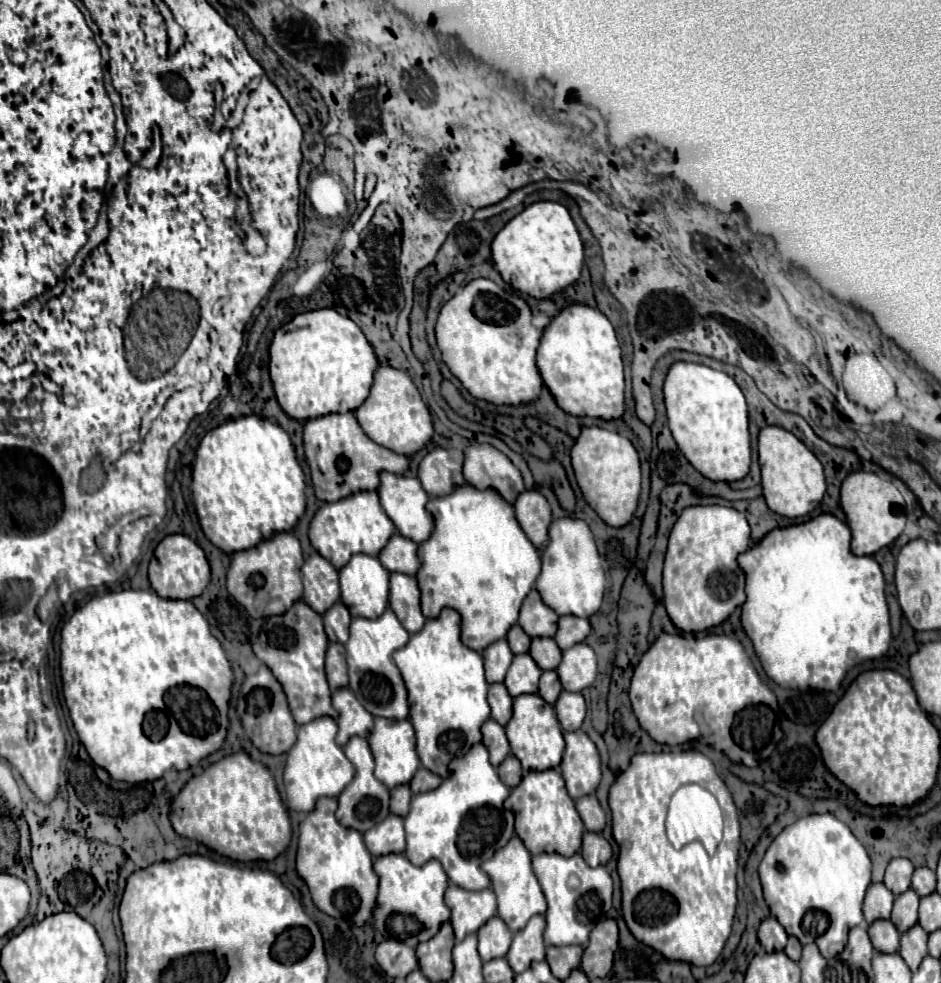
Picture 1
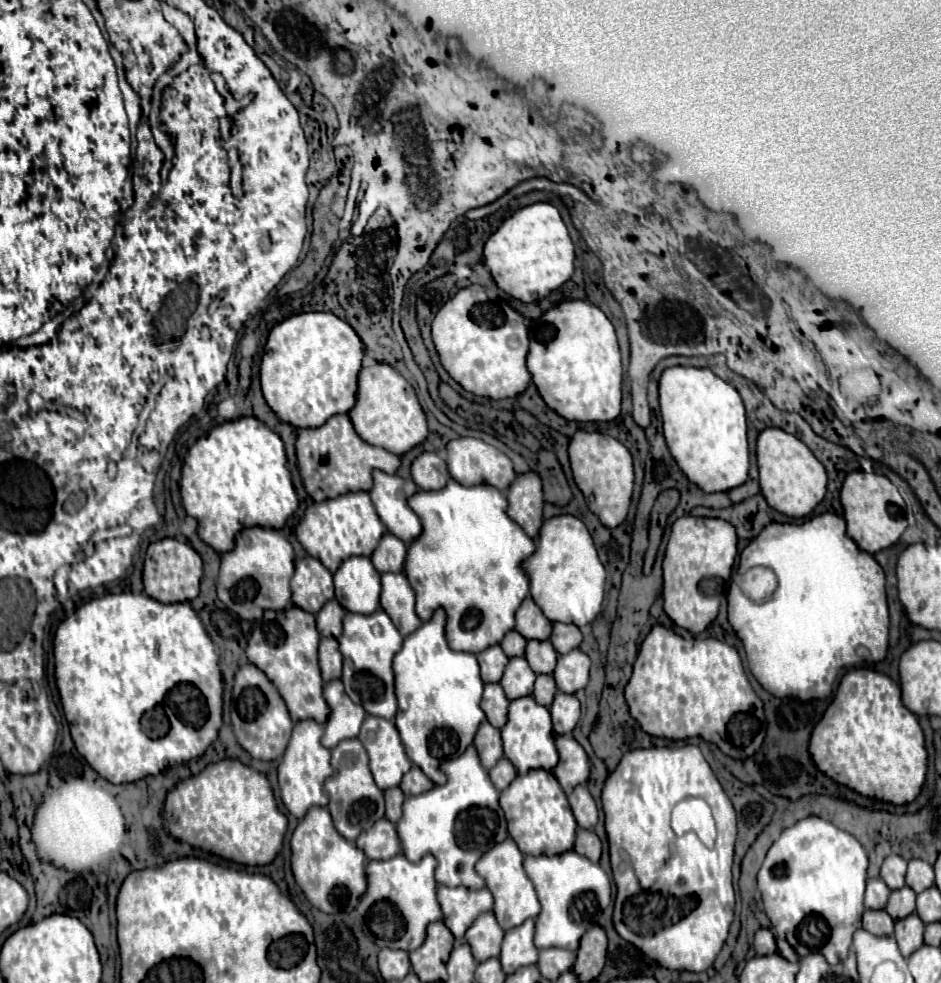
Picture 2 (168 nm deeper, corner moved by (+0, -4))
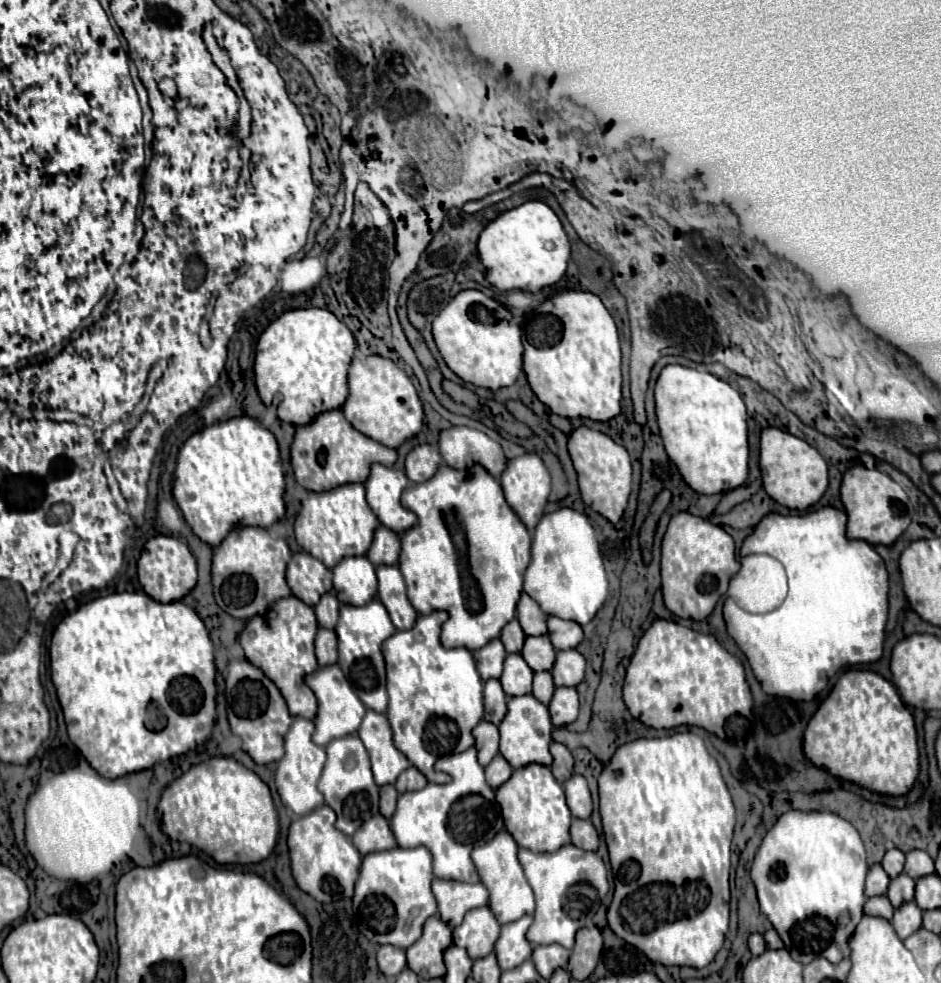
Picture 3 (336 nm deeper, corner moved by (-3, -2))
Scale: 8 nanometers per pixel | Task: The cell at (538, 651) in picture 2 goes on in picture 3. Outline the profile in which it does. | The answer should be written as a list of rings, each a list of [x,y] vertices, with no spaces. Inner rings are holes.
[[[547,635],[527,637],[521,655],[533,671],[551,671],[551,665],[555,663],[555,649]]]

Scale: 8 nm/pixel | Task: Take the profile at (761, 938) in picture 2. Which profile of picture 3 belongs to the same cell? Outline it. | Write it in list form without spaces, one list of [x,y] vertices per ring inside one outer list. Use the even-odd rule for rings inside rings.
[[[753,933],[749,937],[749,949],[751,949],[753,955],[761,955],[767,949],[767,943],[765,943],[765,939],[763,939],[761,933]]]

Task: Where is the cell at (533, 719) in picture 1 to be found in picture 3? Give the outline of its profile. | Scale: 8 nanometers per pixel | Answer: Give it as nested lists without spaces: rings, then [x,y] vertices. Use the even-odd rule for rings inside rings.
[[[533,695],[511,697],[507,701],[507,715],[499,723],[499,733],[501,733],[499,751],[513,769],[525,767],[531,763],[551,765],[551,753],[549,753],[551,731],[553,731],[553,725],[549,719],[549,711],[543,703],[539,703]]]

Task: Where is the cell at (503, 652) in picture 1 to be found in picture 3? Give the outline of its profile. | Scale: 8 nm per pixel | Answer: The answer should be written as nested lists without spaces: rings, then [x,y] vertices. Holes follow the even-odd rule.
[[[491,639],[483,649],[473,651],[473,659],[477,663],[477,671],[483,681],[501,677],[505,657],[507,657],[507,651],[503,649],[503,643],[499,639]]]

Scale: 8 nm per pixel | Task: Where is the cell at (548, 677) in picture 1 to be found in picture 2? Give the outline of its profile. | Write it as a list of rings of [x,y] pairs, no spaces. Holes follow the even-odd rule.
[[[538,675],[538,677],[536,677],[536,687],[534,687],[532,697],[534,697],[540,705],[550,707],[550,703],[552,703],[556,691],[558,691],[558,687],[556,687],[556,681],[554,681],[552,675]]]

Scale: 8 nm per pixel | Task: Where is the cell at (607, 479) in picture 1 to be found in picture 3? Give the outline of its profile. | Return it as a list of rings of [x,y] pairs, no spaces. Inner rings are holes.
[[[577,427],[569,435],[567,449],[577,471],[583,501],[611,523],[617,523],[627,507],[627,499],[631,493],[631,461],[625,447],[617,445],[611,437],[599,431],[593,431],[589,427]]]

